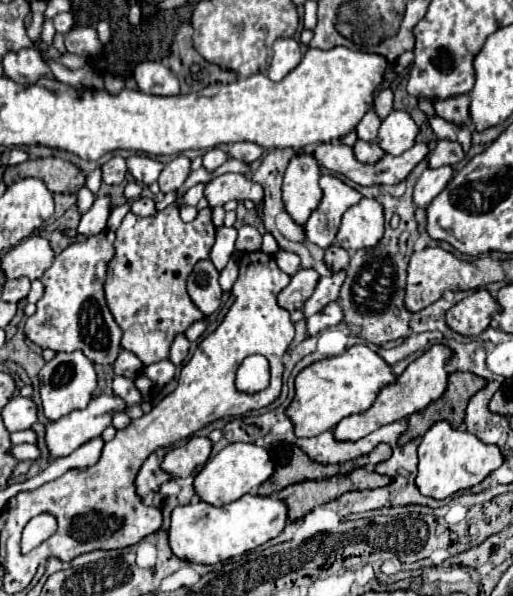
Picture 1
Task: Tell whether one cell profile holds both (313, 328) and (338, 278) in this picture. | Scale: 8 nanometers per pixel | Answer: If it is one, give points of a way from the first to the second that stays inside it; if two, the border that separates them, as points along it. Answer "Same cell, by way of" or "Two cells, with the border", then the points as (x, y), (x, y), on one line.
Two cells, with the border (306, 319), (324, 310), (324, 308), (328, 306), (330, 302), (338, 302)

